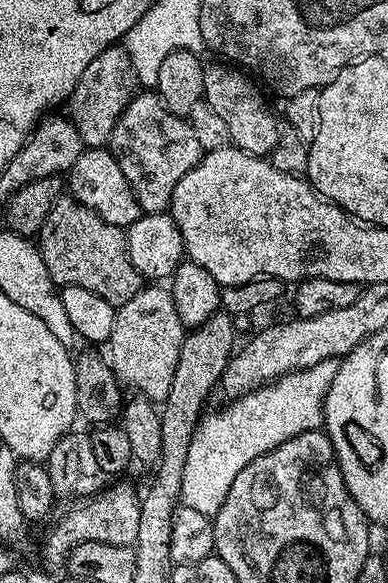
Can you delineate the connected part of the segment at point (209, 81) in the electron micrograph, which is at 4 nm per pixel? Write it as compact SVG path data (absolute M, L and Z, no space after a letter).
M226 62L214 63L218 64L207 63L204 67L202 95L206 104L212 106L220 118L224 118L233 147L251 152L254 156L269 157L270 151L278 145L280 120L278 124L273 110L266 105L266 100L262 97L263 89L243 69Z

